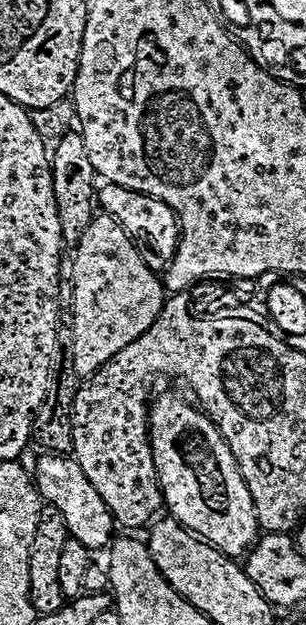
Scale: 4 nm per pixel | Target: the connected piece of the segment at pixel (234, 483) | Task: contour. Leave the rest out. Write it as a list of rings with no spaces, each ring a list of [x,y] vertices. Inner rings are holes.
[[[178,392],[158,395],[151,400],[148,409],[148,440],[152,446],[156,476],[160,478],[162,499],[166,507],[172,510],[169,511],[171,518],[177,519],[205,543],[217,547],[222,554],[229,557],[243,556],[257,542],[258,520],[252,494],[242,477],[240,466],[236,464],[234,453],[230,453],[230,445],[207,414],[201,413],[195,406],[192,408]]]

